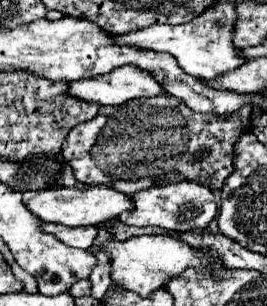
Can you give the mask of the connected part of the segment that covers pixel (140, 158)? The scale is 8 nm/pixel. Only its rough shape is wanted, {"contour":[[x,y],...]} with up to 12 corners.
{"contour":[[167,93],[101,107],[61,155],[125,195],[221,189],[249,113]]}

